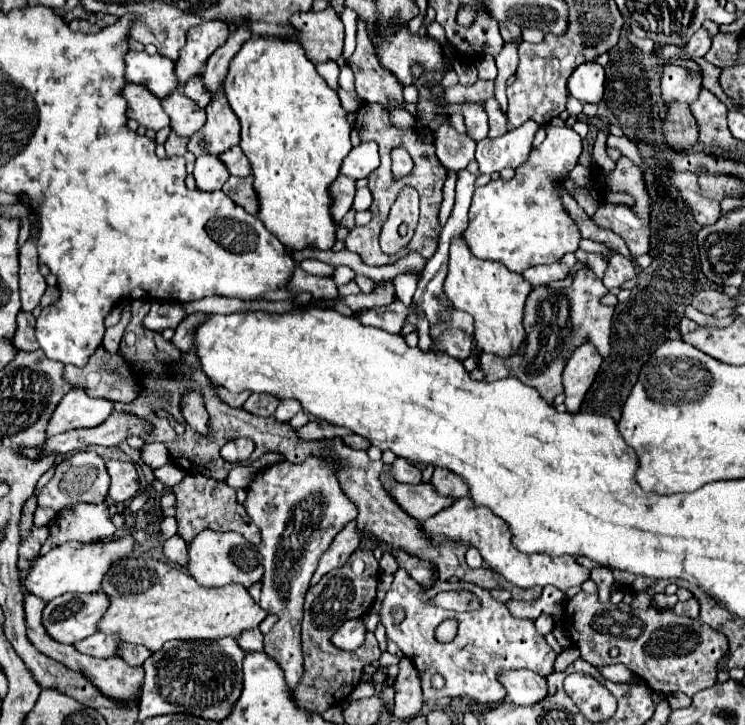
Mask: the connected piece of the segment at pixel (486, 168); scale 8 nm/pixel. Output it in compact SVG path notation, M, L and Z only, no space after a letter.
M528 120L520 128L514 128L500 138L480 140L476 146L476 160L480 164L480 172L492 174L504 168L516 170L518 166L522 166L532 152L530 144L538 130L540 130L540 124L536 124L534 120Z

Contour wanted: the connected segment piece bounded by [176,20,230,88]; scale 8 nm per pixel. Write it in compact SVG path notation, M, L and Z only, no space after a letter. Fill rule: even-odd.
M220 20L200 22L192 30L188 30L188 42L184 50L180 50L180 58L176 62L176 76L180 78L180 88L190 76L204 70L204 62L218 46L226 42L228 34L228 24Z

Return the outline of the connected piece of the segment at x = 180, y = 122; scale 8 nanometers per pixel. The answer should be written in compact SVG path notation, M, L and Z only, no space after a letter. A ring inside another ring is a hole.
M174 90L162 100L162 106L172 118L172 130L180 136L190 138L206 124L206 110L190 100L182 90Z

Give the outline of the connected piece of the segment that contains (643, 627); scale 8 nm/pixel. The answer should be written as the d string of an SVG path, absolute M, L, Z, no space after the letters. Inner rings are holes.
M578 592L568 600L564 620L574 646L580 648L586 662L596 668L608 664L624 664L628 670L634 670L652 690L662 694L684 692L688 696L694 696L696 692L714 686L716 662L728 650L728 638L704 626L700 620L676 616L672 610L638 610L630 608L624 602L602 604L598 602L596 594L586 592ZM610 648L620 648L620 654L612 658Z

